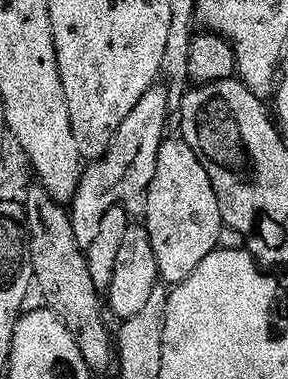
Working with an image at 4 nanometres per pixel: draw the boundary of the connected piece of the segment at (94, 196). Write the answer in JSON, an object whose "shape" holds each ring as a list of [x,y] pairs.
{"shape":[[[154,86],[139,98],[139,106],[127,114],[123,126],[113,136],[113,142],[107,154],[101,160],[94,160],[81,173],[81,181],[77,187],[75,198],[68,209],[71,226],[75,230],[75,242],[88,250],[91,242],[99,234],[99,226],[103,223],[103,214],[107,210],[124,205],[124,200],[133,200],[149,191],[151,178],[155,178],[155,166],[159,166],[159,150],[167,139],[165,127],[169,124],[169,96]]]}

